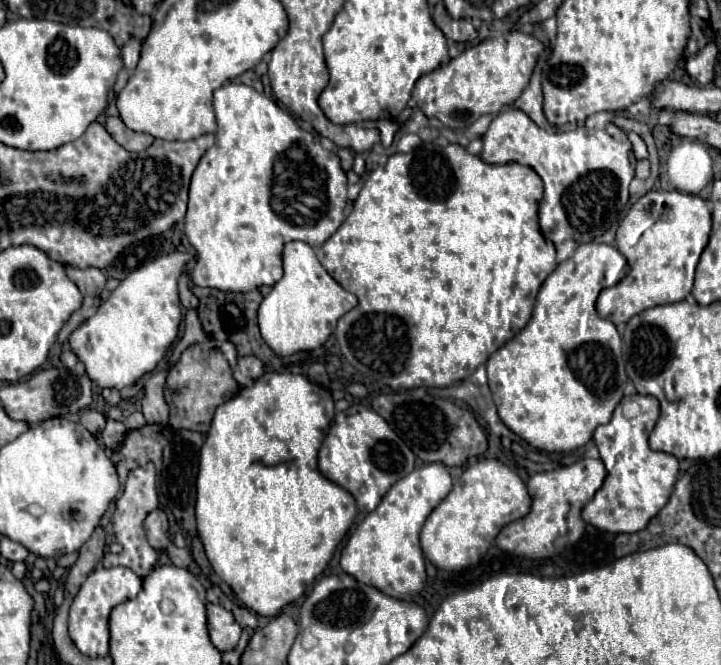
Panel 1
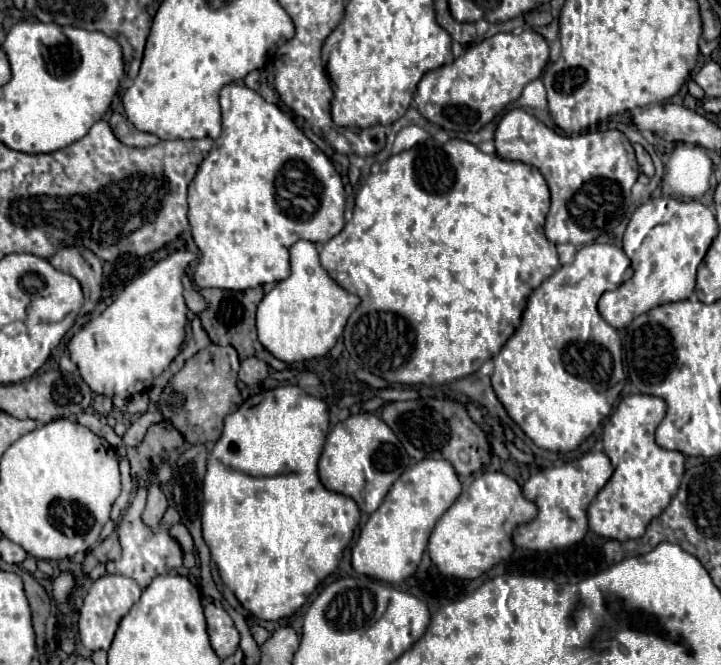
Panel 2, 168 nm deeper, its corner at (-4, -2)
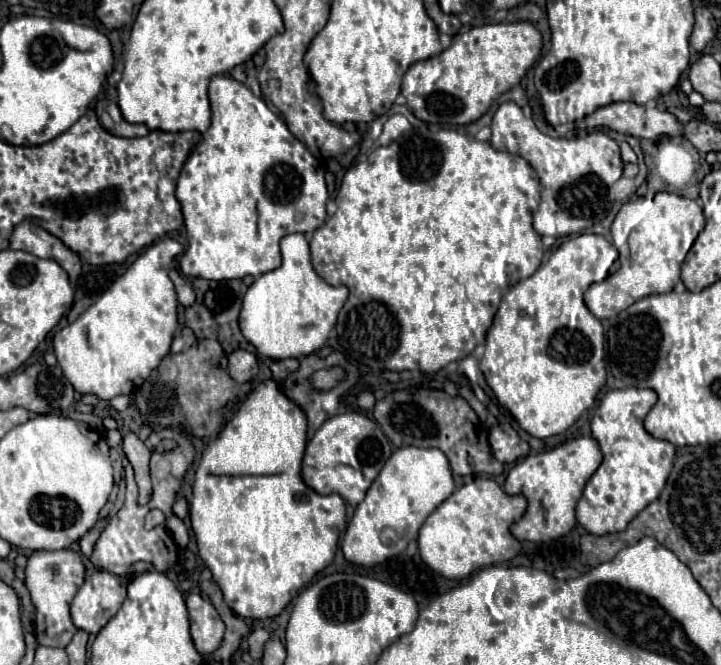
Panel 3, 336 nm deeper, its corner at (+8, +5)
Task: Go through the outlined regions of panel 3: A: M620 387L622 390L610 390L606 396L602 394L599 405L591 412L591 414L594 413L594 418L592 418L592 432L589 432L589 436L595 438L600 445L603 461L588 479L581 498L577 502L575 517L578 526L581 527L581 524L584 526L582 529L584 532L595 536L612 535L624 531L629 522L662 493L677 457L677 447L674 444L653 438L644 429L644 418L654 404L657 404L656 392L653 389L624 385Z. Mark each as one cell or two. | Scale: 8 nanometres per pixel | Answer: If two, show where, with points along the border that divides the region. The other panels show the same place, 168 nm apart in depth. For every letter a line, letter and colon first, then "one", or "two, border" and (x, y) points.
A: one

